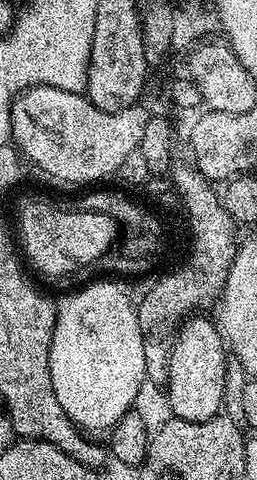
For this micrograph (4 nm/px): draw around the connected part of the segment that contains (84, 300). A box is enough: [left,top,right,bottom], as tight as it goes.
[51,278,146,431]

